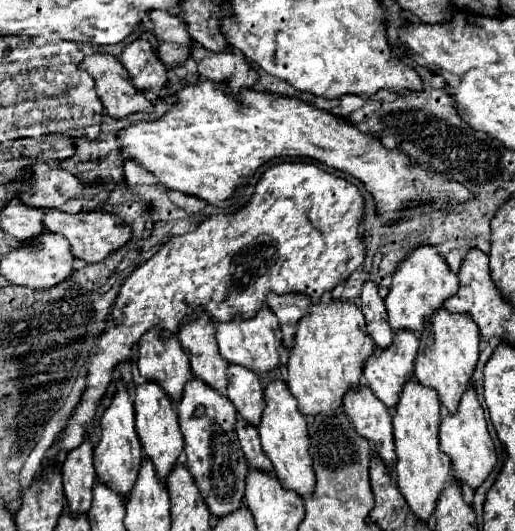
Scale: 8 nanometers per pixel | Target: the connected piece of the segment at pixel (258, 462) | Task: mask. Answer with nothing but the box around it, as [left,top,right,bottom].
[237,418,275,474]

